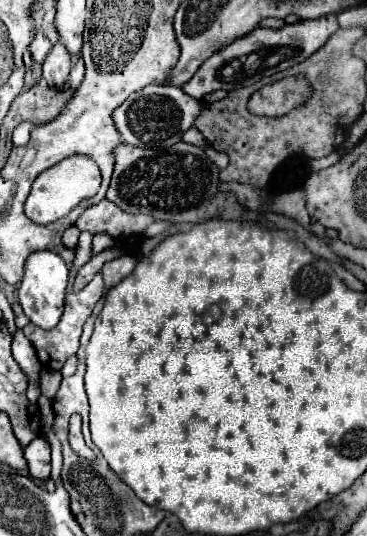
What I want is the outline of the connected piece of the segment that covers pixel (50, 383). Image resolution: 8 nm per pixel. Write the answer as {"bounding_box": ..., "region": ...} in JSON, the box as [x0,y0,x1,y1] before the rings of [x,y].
{"bounding_box":[40,367,62,399],"region":[[[44,367],[40,371],[40,389],[42,389],[42,395],[48,397],[48,399],[52,399],[56,395],[56,391],[58,391],[60,379],[62,379],[60,371],[54,371],[54,369]]]}

